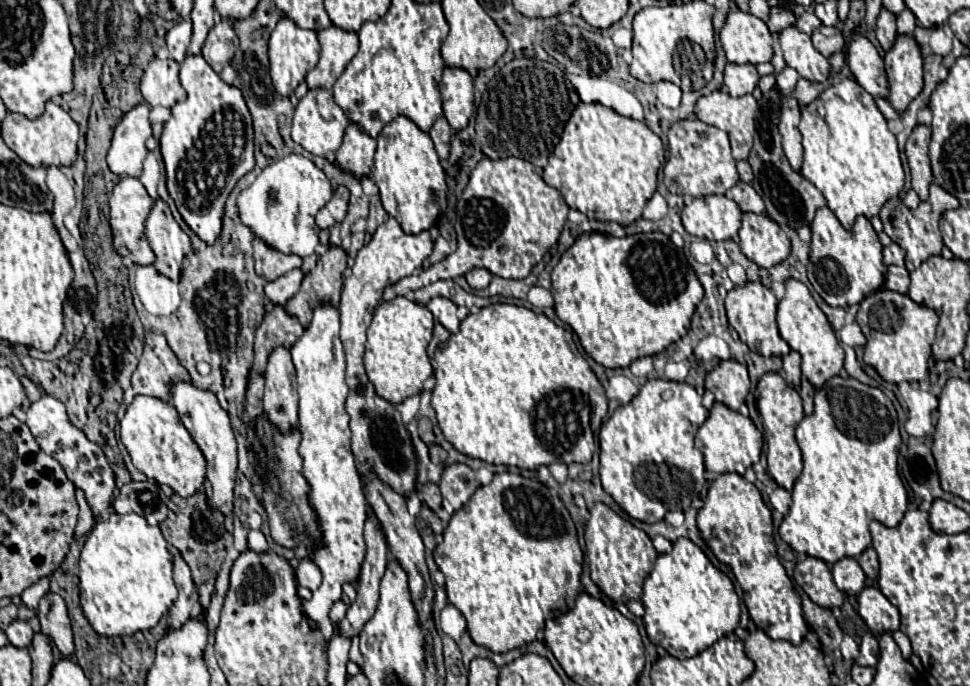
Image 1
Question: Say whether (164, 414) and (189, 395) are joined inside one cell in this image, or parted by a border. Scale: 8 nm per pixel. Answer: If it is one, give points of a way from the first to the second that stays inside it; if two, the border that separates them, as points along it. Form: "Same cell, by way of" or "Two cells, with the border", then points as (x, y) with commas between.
Two cells, with the border (169, 401), (178, 411), (182, 424), (188, 429), (188, 432), (190, 432), (194, 442), (198, 444), (203, 454)

